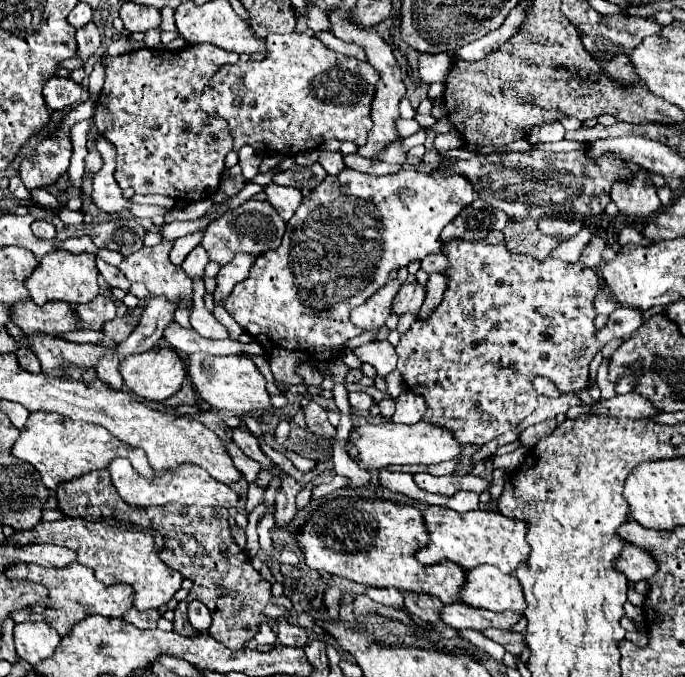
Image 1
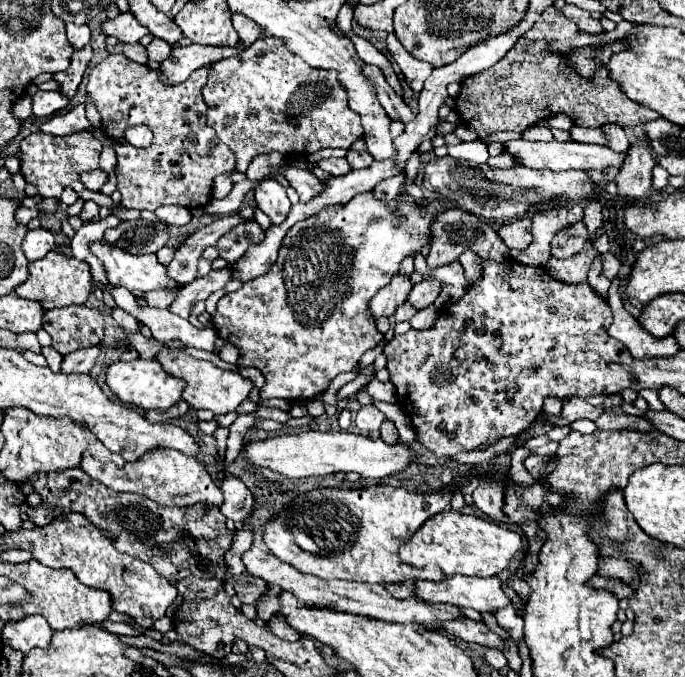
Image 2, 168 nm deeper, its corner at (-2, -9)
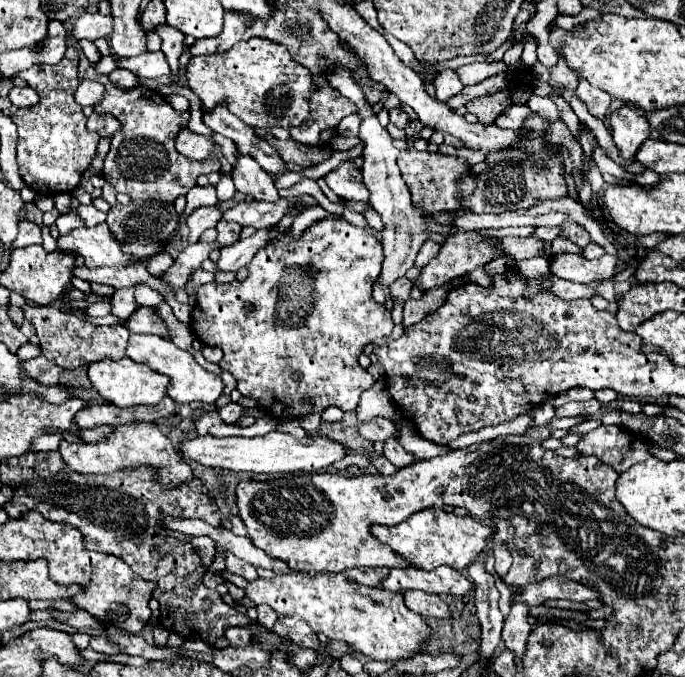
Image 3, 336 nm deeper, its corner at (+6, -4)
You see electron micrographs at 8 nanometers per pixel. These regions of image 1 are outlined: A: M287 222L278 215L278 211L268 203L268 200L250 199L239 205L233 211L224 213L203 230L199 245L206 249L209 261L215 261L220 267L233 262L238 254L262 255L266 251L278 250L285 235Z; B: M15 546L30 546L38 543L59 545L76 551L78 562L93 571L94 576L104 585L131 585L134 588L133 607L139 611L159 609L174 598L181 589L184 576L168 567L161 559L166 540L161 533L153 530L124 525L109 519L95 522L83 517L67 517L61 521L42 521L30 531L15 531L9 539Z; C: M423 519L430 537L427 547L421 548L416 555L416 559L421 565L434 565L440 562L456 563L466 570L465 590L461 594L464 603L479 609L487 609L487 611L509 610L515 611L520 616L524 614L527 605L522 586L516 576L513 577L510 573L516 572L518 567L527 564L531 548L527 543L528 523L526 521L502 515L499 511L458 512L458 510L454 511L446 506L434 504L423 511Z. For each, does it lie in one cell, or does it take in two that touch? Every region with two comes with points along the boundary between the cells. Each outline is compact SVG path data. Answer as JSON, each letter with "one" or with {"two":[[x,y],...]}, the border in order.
{"A":"one","B":"one","C":{"two":[[466,570],[473,566],[487,563],[493,564],[509,574]]}}

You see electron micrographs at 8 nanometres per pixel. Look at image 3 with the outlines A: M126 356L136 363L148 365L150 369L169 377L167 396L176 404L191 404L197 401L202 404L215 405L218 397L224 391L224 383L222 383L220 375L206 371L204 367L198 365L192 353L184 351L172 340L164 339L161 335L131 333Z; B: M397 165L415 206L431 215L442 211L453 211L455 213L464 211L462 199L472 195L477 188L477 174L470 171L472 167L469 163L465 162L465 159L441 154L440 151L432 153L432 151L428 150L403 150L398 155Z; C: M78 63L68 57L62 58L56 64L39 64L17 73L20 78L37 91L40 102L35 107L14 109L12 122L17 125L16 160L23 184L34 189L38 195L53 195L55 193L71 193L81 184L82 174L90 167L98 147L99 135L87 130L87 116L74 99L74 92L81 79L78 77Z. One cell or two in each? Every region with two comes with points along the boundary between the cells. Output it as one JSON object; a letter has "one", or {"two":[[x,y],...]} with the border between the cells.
{"A":"one","B":"one","C":"one"}

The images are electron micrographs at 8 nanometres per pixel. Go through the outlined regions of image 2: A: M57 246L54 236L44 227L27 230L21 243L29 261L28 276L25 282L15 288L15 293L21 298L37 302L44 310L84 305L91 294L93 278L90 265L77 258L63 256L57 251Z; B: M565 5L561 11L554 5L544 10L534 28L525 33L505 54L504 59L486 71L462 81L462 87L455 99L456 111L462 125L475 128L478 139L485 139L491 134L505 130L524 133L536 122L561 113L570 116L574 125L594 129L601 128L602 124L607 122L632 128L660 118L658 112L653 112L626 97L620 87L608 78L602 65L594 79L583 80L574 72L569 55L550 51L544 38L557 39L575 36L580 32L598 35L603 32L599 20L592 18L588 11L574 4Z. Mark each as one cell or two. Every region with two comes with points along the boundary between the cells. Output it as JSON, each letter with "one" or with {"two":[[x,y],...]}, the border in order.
{"A":{"two":[[56,250],[52,249],[39,259],[29,262]]},"B":{"two":[[561,11],[576,26],[579,32]]}}

